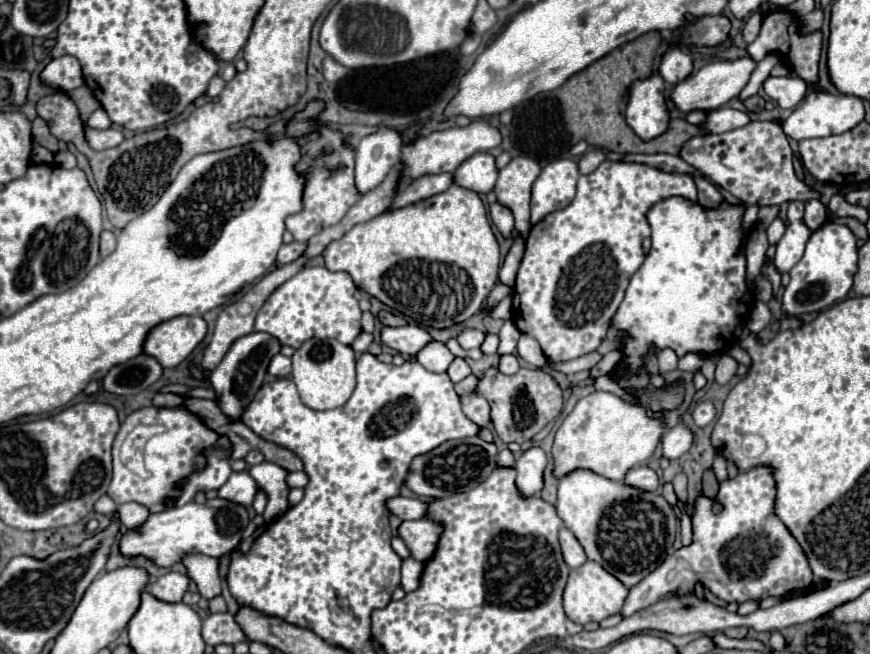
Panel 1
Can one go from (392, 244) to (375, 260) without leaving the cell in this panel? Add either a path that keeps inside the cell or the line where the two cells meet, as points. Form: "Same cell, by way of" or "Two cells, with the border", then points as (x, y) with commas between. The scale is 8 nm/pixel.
Same cell, by way of (377, 247)

